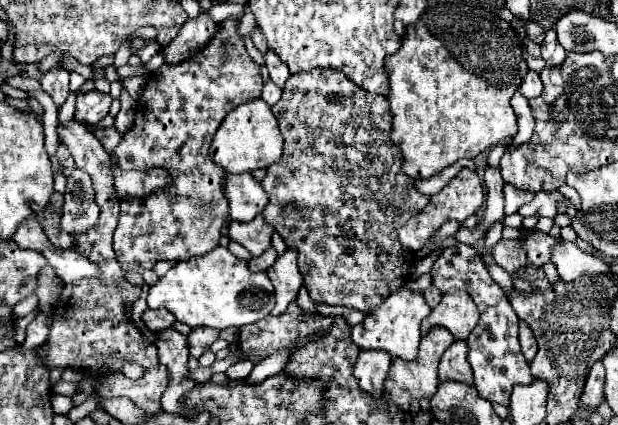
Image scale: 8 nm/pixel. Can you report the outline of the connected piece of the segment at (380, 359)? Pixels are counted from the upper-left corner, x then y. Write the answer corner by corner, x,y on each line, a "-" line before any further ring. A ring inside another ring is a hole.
361,350
355,364
355,378
359,380
359,386
369,394
375,394
375,398
381,398
389,364
391,356
387,356
385,350

